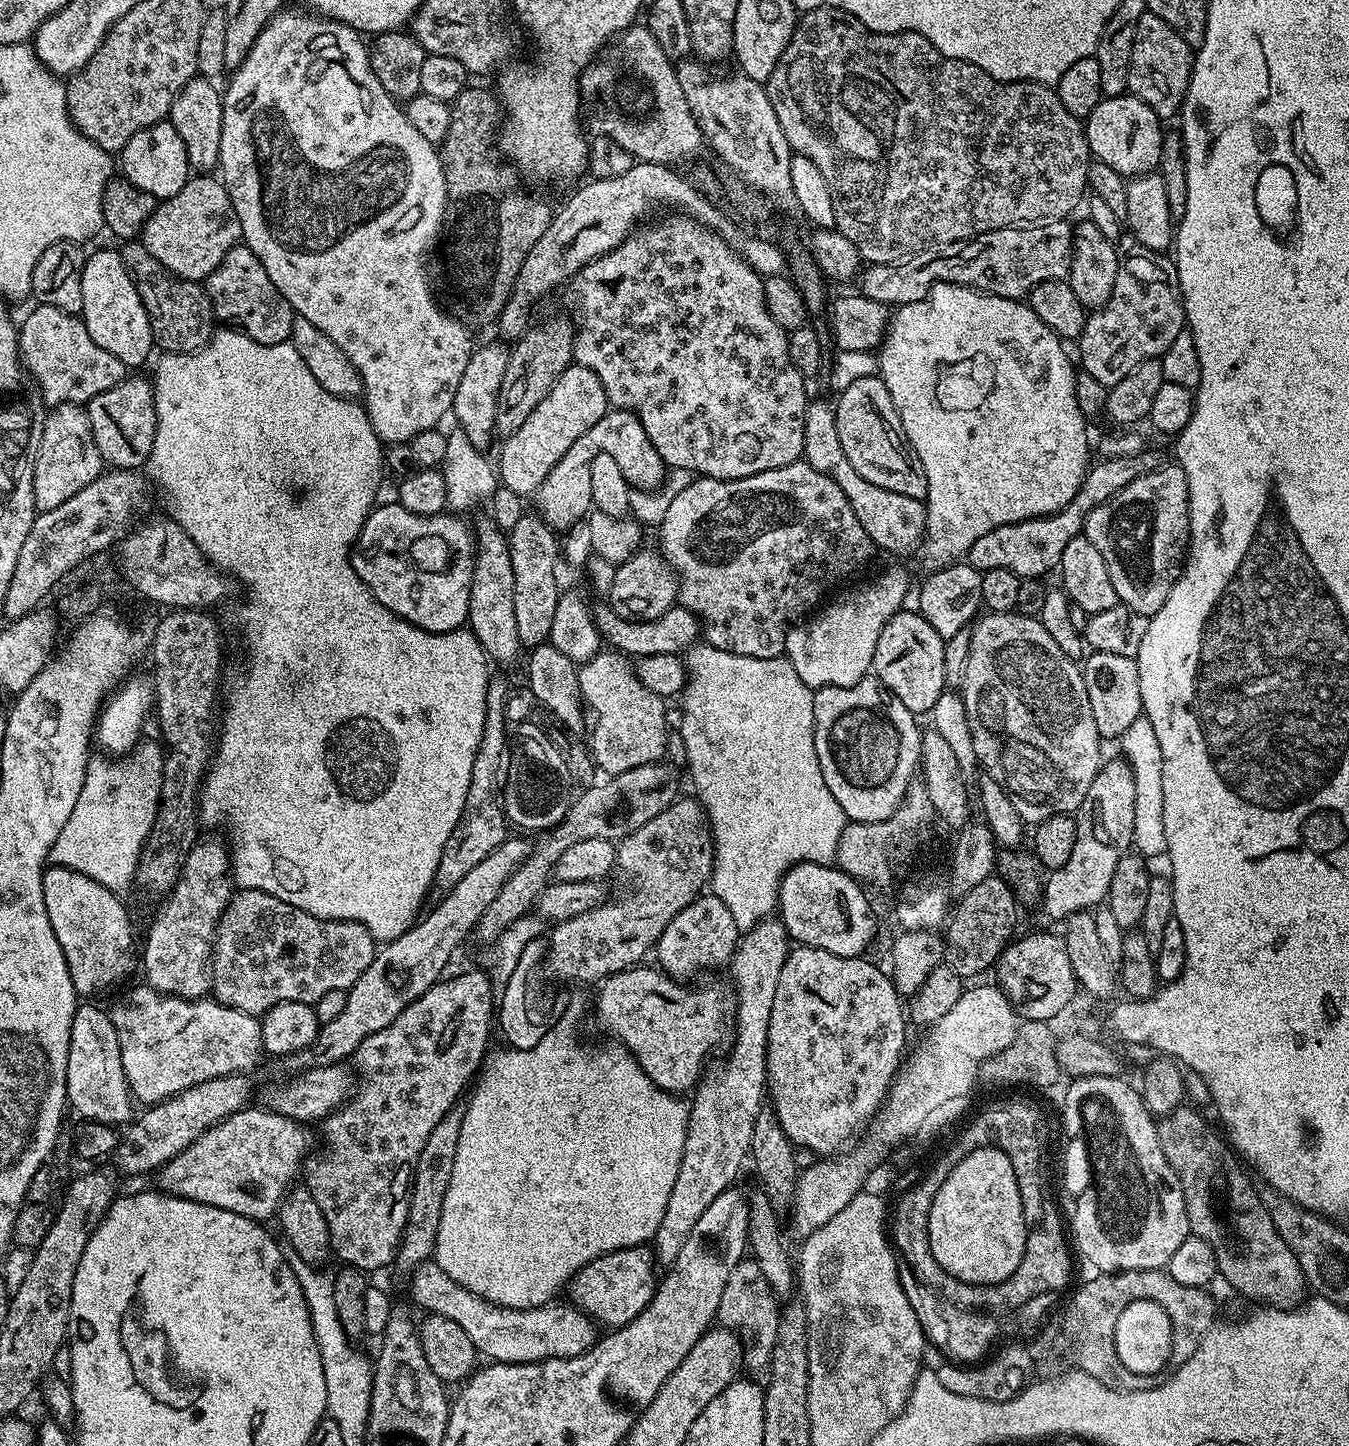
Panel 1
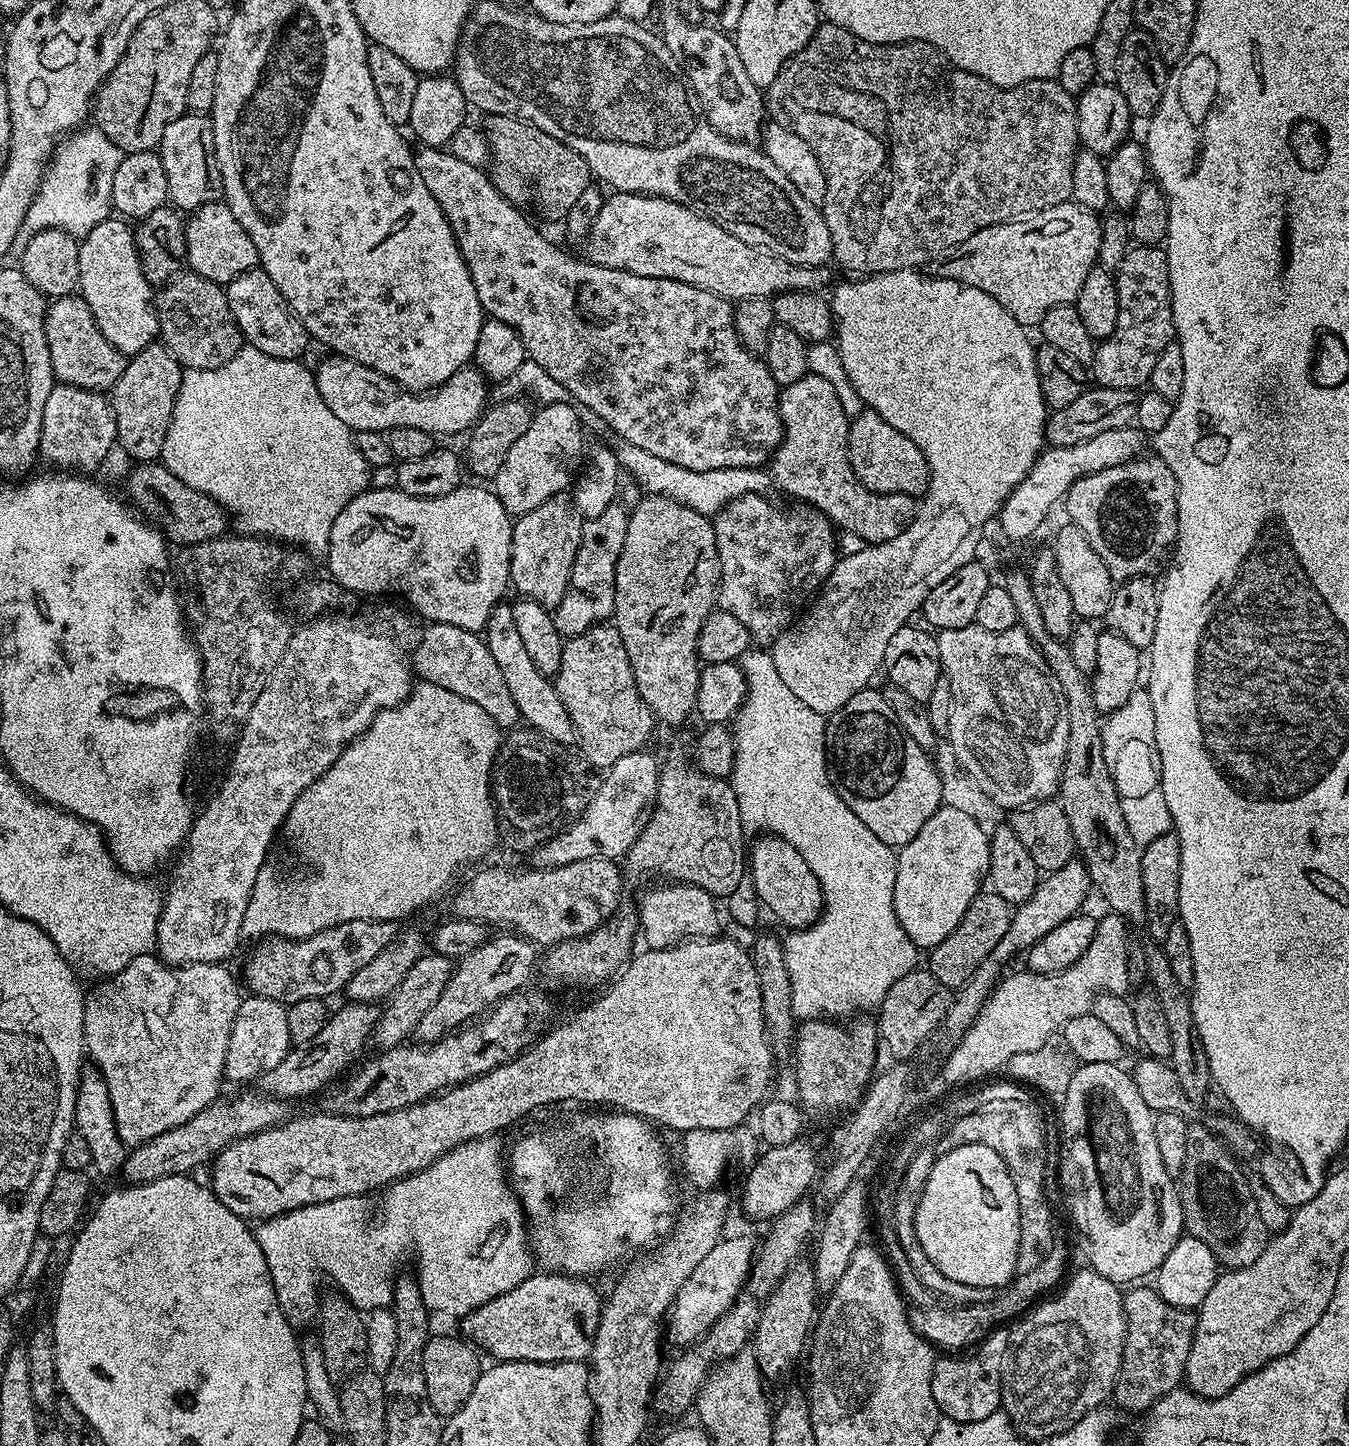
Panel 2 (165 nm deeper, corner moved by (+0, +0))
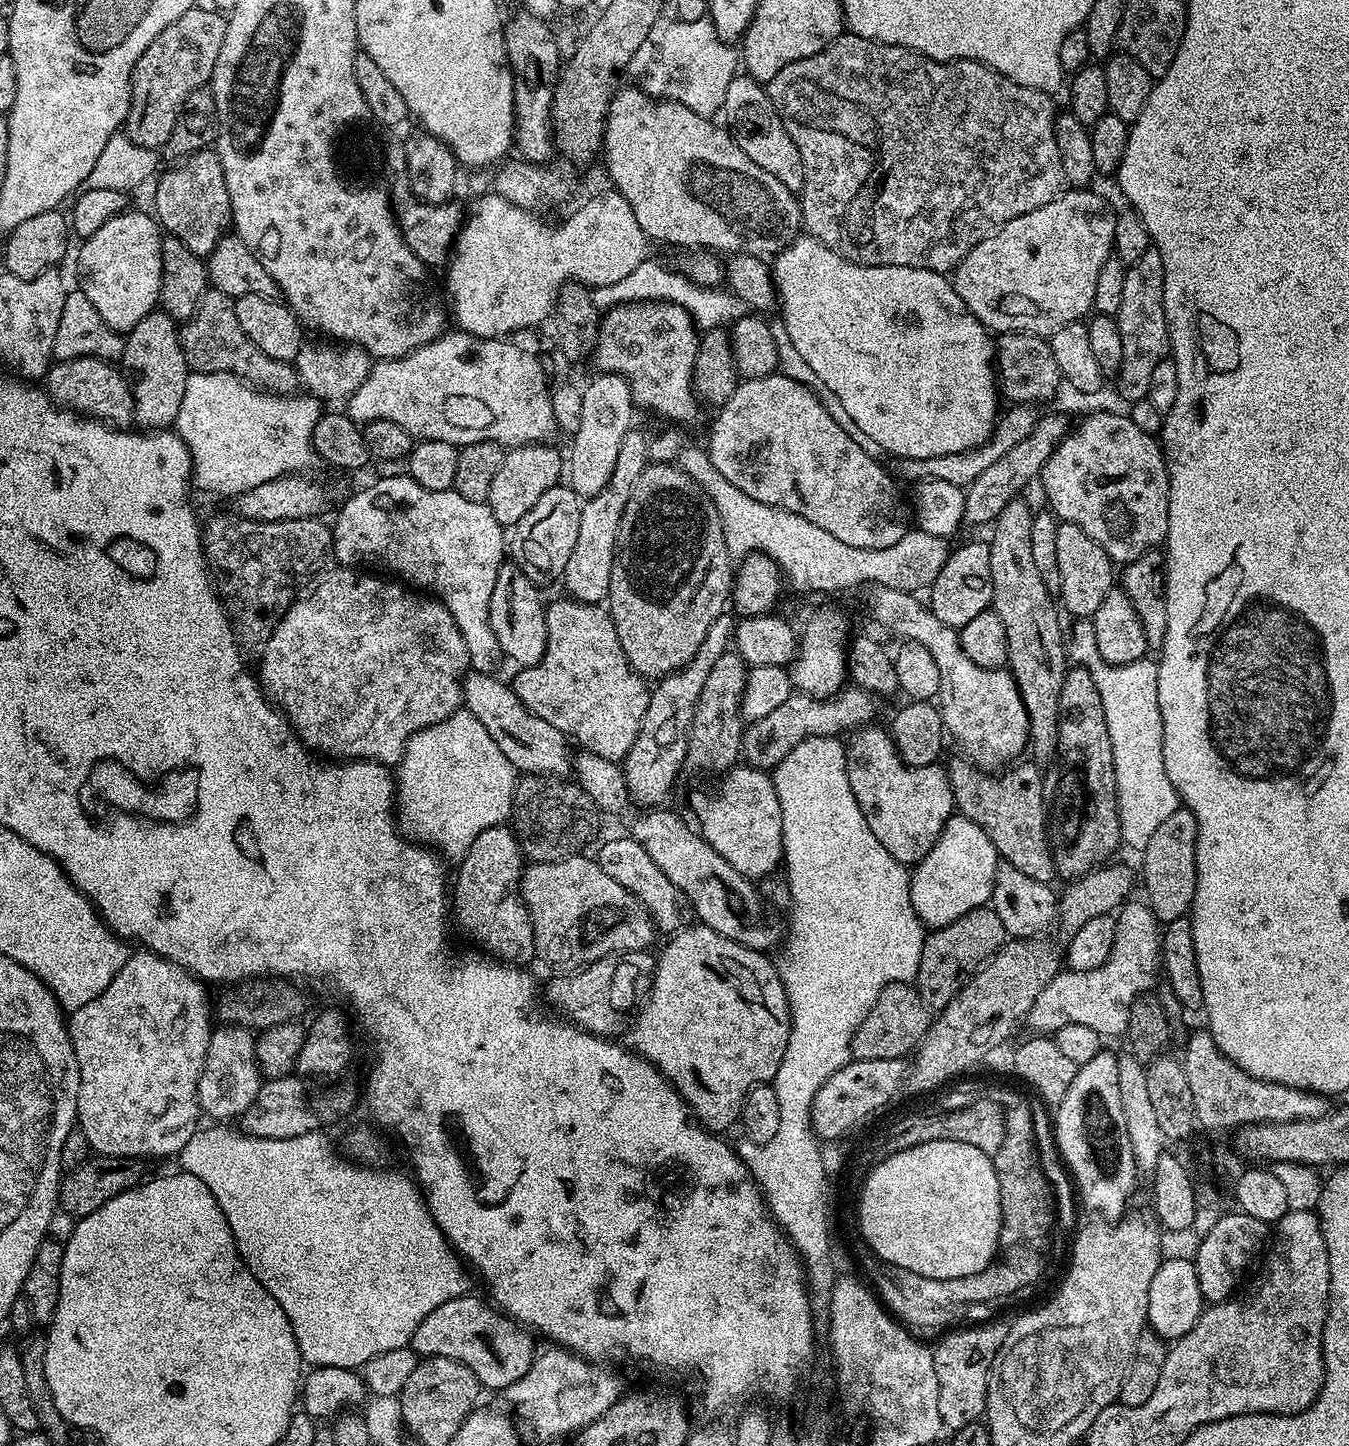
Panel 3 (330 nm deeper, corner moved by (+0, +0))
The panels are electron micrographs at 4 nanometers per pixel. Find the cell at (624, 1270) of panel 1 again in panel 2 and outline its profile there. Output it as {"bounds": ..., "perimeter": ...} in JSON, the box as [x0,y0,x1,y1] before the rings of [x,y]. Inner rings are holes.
{"bounds":[459,1270,602,1362],"perimeter":[[[547,1270],[539,1274],[528,1276],[518,1282],[514,1290],[487,1300],[463,1317],[459,1321],[463,1339],[485,1353],[488,1351],[496,1362],[587,1361],[592,1354],[590,1338],[595,1337],[600,1324],[602,1296],[596,1293],[592,1282],[579,1276],[565,1276]]]}

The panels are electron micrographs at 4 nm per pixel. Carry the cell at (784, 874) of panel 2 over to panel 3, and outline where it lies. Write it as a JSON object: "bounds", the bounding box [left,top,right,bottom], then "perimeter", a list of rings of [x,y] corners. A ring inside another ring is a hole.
{"bounds":[688,766,784,882],"perimeter":[[[733,766],[719,777],[720,785],[716,793],[696,792],[688,804],[696,815],[698,832],[705,842],[714,848],[742,876],[759,882],[764,876],[777,871],[784,858],[784,839],[782,838],[782,806],[778,802],[776,787],[771,775],[765,769],[751,766]]]}

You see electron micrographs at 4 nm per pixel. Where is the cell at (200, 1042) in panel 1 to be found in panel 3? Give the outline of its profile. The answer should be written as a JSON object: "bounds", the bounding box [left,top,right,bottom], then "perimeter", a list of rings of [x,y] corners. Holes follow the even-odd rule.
{"bounds":[67,951,214,1157],"perimeter":[[[136,951],[129,955],[126,966],[122,966],[122,970],[118,970],[118,974],[114,974],[114,982],[110,982],[110,986],[106,986],[106,990],[102,990],[102,994],[98,998],[94,998],[94,1002],[86,1002],[86,1006],[71,1013],[70,1019],[67,1021],[68,1033],[72,1039],[80,1075],[76,1118],[82,1134],[86,1134],[89,1149],[97,1156],[175,1157],[182,1150],[182,1146],[186,1146],[186,1142],[190,1142],[190,1138],[197,1132],[196,1119],[201,1119],[202,1116],[198,1098],[198,1078],[202,1074],[202,1066],[206,1062],[206,1050],[210,1046],[210,1038],[214,1031],[214,1008],[210,1003],[210,996],[208,1000],[207,990],[209,991],[209,989],[192,973],[186,971],[185,968],[178,967],[177,964],[172,964],[169,960],[162,959],[157,952]]]}

